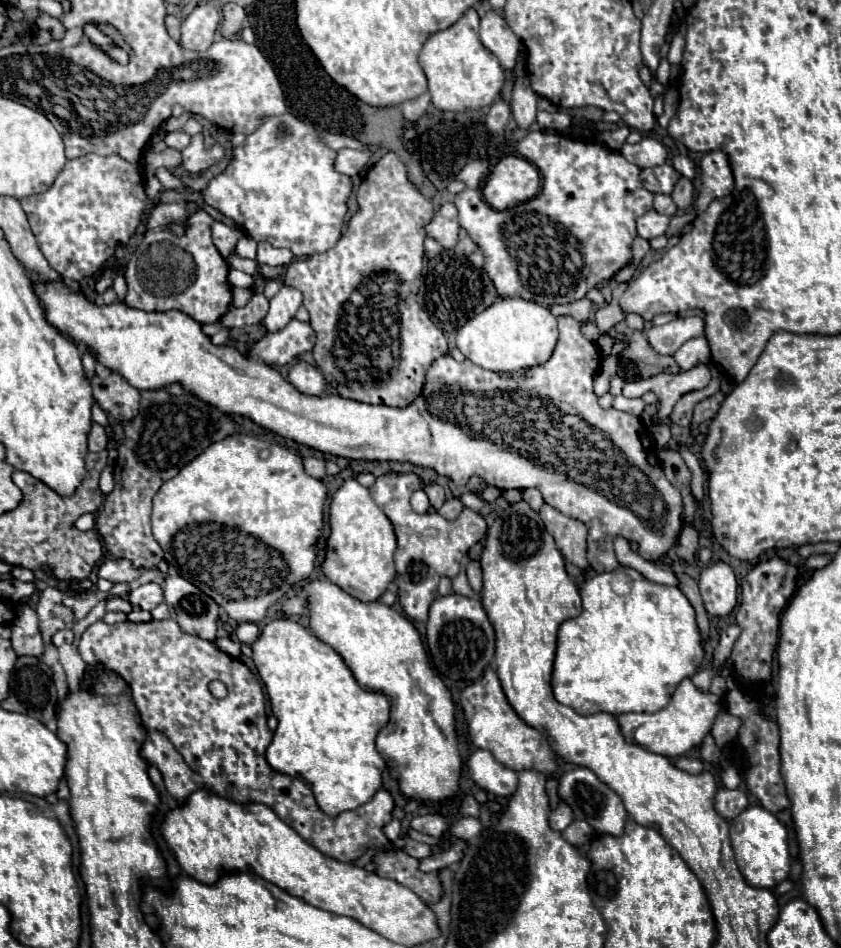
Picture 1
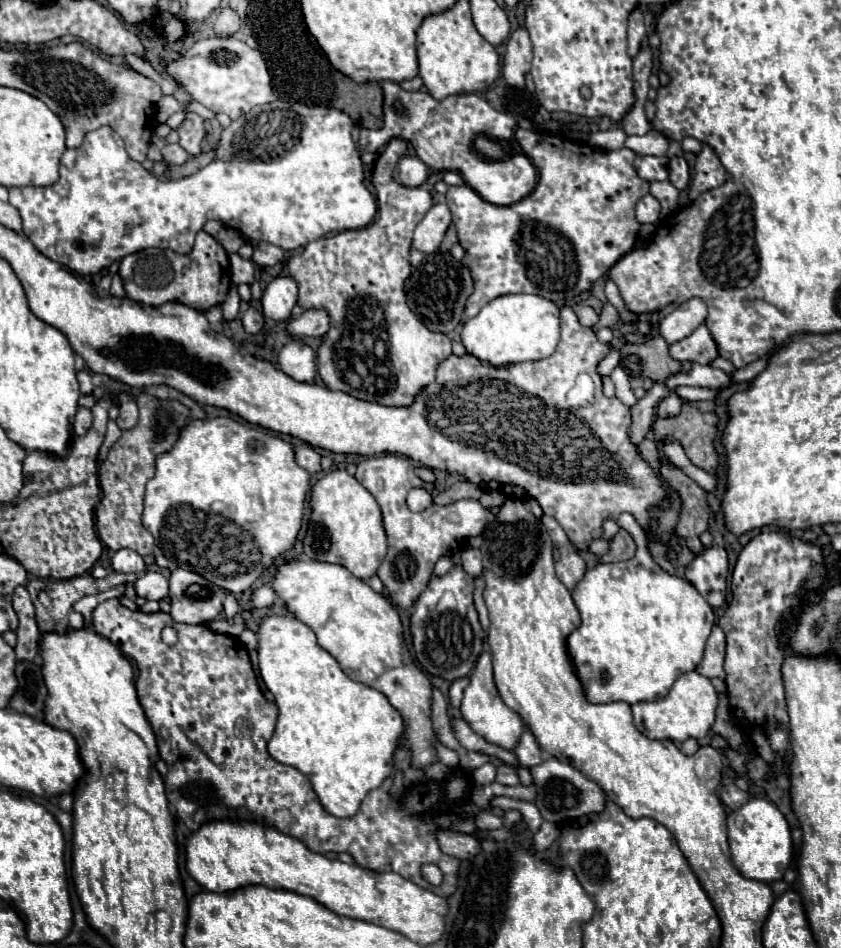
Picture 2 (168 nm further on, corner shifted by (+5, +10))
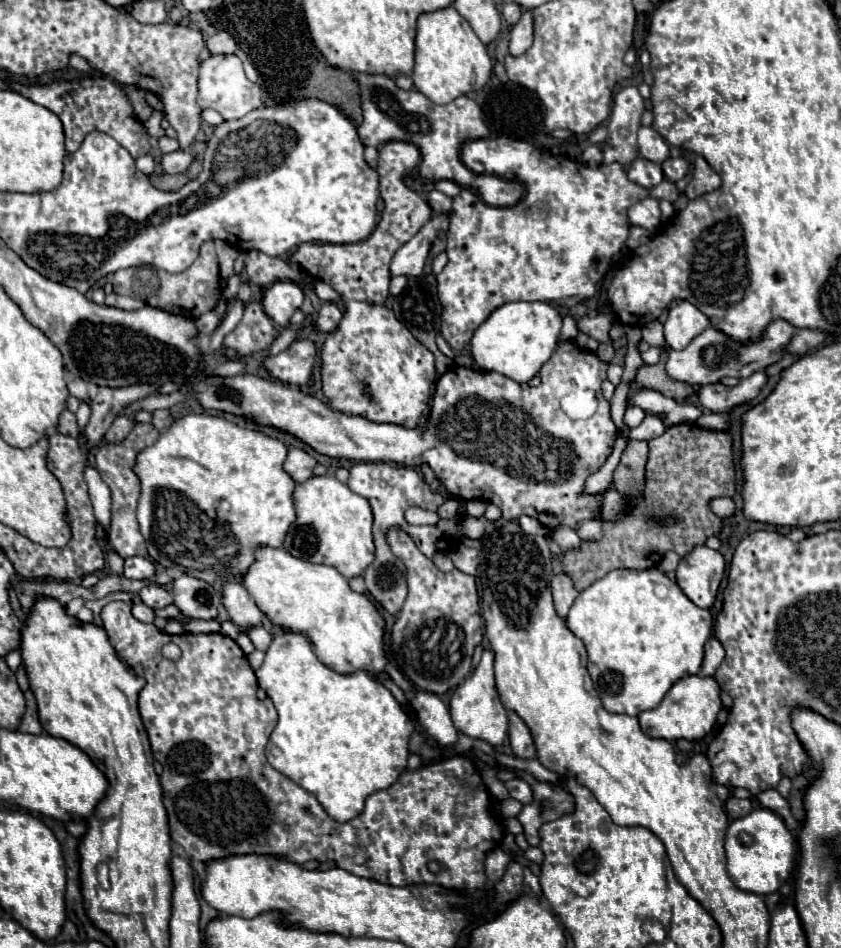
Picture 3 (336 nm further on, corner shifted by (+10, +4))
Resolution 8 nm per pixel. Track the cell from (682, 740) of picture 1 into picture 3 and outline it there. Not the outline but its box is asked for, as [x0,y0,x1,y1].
[638,676,722,742]

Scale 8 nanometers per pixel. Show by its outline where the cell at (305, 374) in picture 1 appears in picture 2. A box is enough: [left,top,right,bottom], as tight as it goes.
[279,340,317,382]

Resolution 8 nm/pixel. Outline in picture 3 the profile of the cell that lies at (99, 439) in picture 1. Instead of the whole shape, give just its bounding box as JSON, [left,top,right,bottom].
[58,410,80,438]

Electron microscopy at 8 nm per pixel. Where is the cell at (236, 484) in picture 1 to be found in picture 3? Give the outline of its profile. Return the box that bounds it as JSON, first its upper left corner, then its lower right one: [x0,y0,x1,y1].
[134,414,296,584]

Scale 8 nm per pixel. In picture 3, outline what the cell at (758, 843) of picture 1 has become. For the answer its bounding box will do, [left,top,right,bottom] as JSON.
[726,808,794,894]

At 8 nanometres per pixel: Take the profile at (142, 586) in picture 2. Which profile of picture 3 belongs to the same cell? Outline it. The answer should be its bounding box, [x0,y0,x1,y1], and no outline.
[138,584,172,608]

